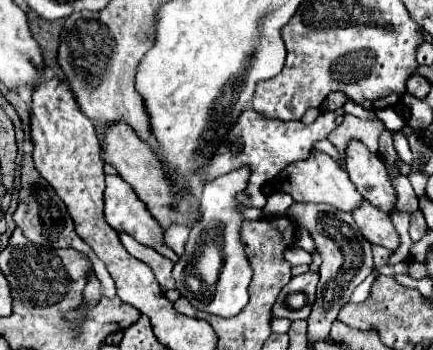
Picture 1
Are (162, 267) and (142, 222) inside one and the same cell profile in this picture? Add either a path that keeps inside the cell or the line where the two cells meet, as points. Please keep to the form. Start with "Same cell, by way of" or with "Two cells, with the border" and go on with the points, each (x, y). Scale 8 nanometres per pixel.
Two cells, with the border (119, 232), (128, 233), (141, 245), (152, 247), (157, 253), (173, 261), (174, 264)

